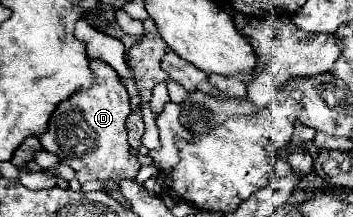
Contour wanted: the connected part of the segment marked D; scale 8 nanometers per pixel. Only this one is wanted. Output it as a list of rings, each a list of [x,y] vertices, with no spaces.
[[[91,61],[91,71],[95,75],[95,83],[63,101],[49,119],[49,129],[41,135],[41,145],[45,151],[59,157],[61,163],[67,163],[79,183],[85,181],[121,181],[135,179],[141,163],[133,157],[127,143],[125,119],[131,113],[129,93],[119,79],[119,75],[101,61]]]

